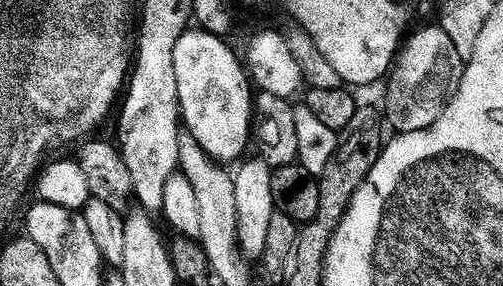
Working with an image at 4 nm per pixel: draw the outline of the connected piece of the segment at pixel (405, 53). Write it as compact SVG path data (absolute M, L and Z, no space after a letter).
M431 23L412 33L405 38L404 44L399 48L396 60L389 70L388 80L385 82L387 85L384 121L387 126L390 124L394 128L395 134L427 129L442 114L442 108L449 101L451 93L458 87L458 80L461 79L464 68L464 58L456 51L456 47L452 47L452 39L448 39L448 31L442 29L441 25Z

